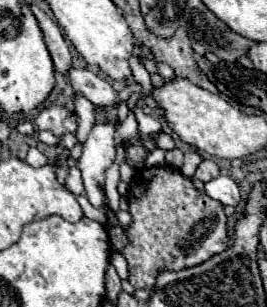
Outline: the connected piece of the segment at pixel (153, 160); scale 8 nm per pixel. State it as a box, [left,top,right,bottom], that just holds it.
[145,148,165,168]

